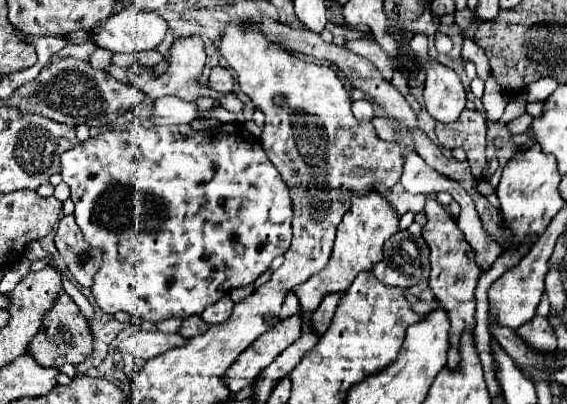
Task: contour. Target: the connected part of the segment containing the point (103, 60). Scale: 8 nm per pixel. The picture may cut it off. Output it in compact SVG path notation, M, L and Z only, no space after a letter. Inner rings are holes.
M101 47L93 53L93 59L89 55L89 61L93 61L93 67L97 67L97 69L107 69L111 65L111 59L113 59L111 51L101 51Z

